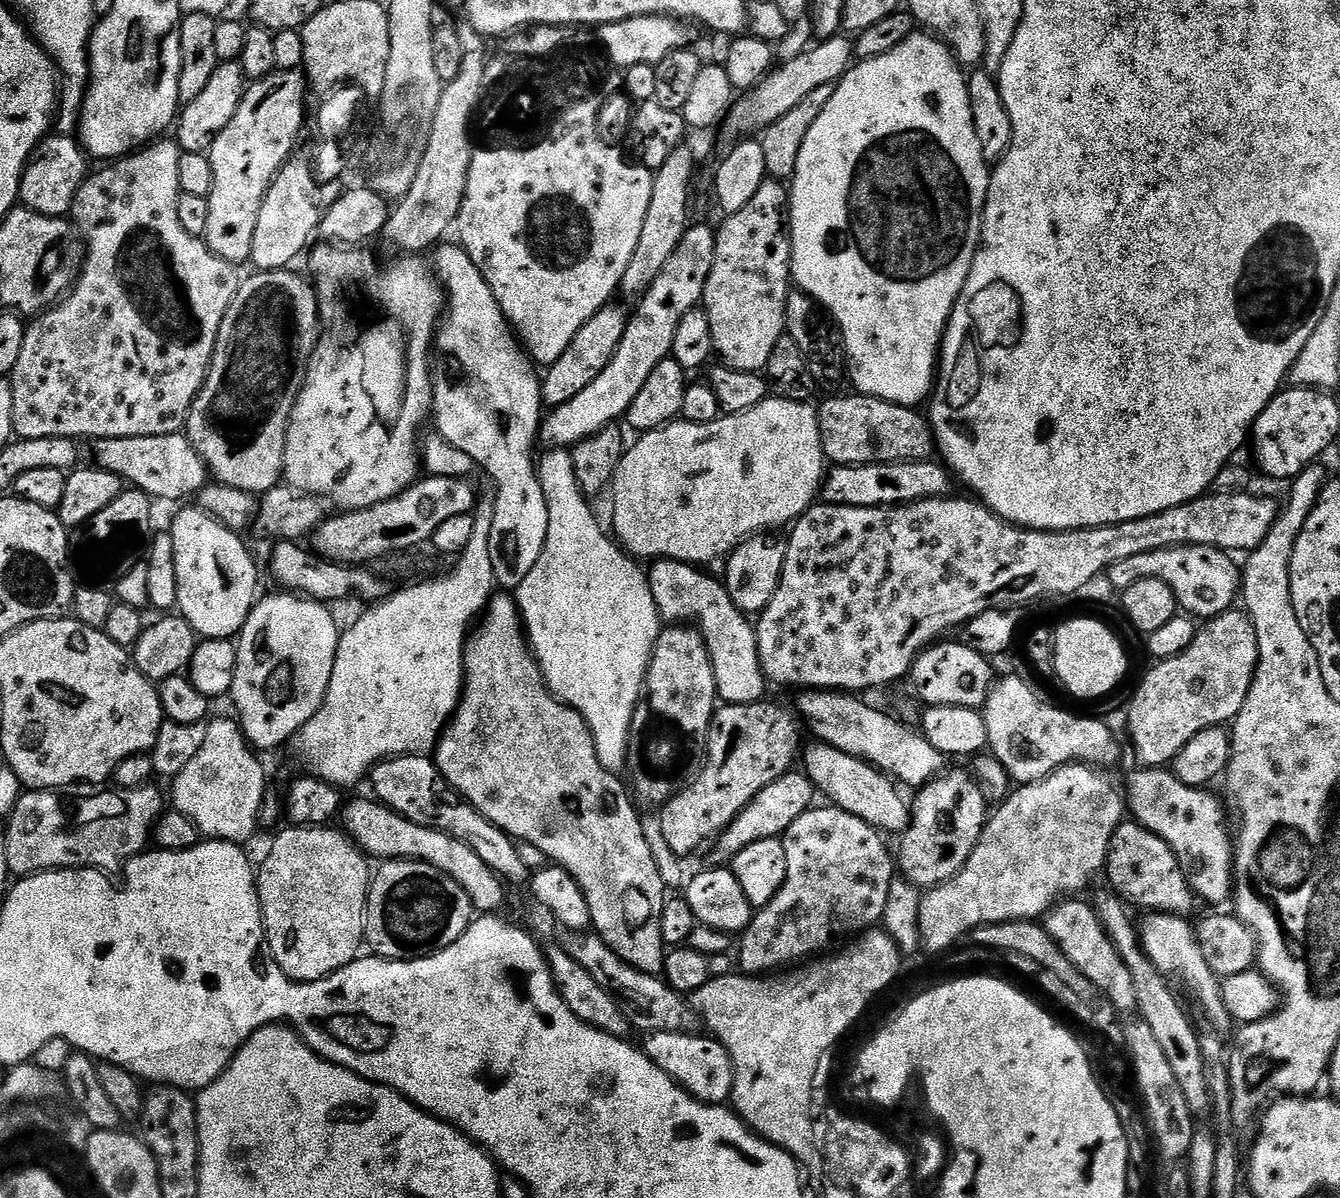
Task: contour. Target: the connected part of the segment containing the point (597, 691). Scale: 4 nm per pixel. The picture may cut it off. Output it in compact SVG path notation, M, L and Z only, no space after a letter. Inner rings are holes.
M548 448L544 457L539 457L536 473L542 482L542 494L546 494L546 506L550 510L550 530L546 530L546 546L542 546L542 554L538 562L534 562L534 570L526 574L518 587L514 589L516 605L520 607L520 617L524 619L524 630L528 638L528 643L532 645L532 654L536 661L540 663L540 669L544 675L544 681L548 683L548 689L556 695L563 704L568 704L590 726L590 734L594 738L594 746L598 750L598 762L606 766L606 770L617 774L623 773L628 767L628 739L630 738L630 726L634 714L641 707L644 695L644 679L648 673L648 667L652 661L652 651L656 645L656 640L662 631L662 621L652 593L650 576L644 572L639 563L633 557L627 555L619 543L614 542L613 537L607 531L596 525L596 516L592 513L589 497L584 495L583 490L578 486L578 478L574 478L574 462L572 453L568 448Z

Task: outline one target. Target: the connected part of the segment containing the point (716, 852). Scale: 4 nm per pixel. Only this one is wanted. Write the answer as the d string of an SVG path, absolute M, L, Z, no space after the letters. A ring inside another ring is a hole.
M803 770L787 772L782 778L770 782L766 790L754 794L754 798L739 812L729 828L716 837L710 848L711 863L716 866L727 865L742 850L746 850L746 846L754 842L762 842L762 838L783 837L784 832L790 830L790 826L794 826L794 822L798 822L798 818L802 818L802 814L806 814L813 807L815 800L812 799L817 799L817 796L815 786Z

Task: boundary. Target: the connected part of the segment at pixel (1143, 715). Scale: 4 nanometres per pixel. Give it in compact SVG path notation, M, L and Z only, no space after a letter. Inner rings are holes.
M1229 610L1221 616L1205 619L1199 625L1194 642L1169 660L1151 665L1153 668L1140 680L1132 701L1128 704L1128 736L1136 751L1136 764L1141 768L1164 768L1176 759L1178 750L1207 728L1218 728L1235 720L1246 702L1246 694L1258 666L1258 638L1247 614L1240 610Z

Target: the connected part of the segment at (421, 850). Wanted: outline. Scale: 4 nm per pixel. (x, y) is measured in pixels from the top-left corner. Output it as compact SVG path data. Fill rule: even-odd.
M349 799L342 809L343 831L349 840L376 862L385 860L420 860L438 869L442 874L454 878L458 886L466 890L472 899L472 907L480 914L496 914L504 904L505 881L497 876L478 854L466 842L458 838L450 838L450 834L442 834L442 830L434 830L426 826L418 826L418 822L410 822L402 818L394 810L375 799ZM376 859L376 860L375 860Z

